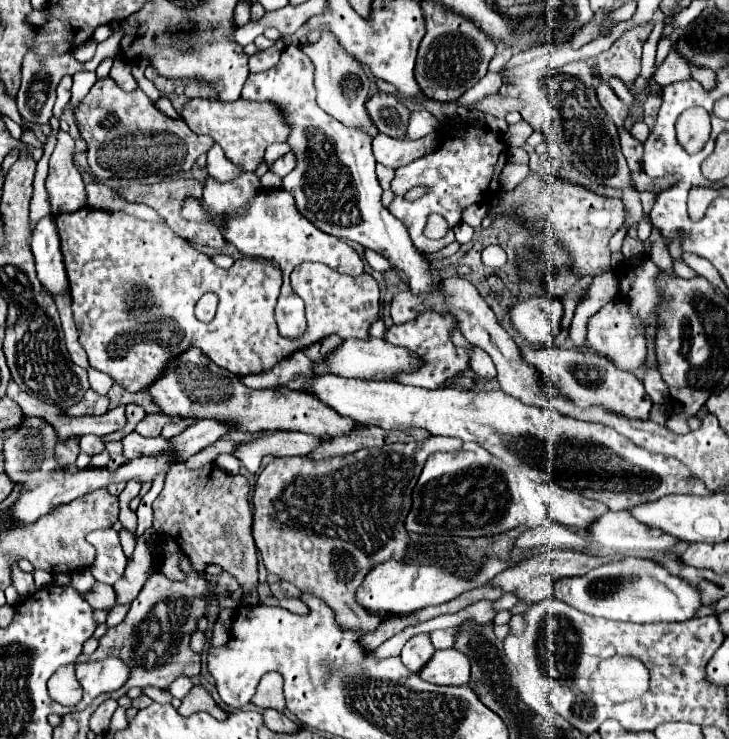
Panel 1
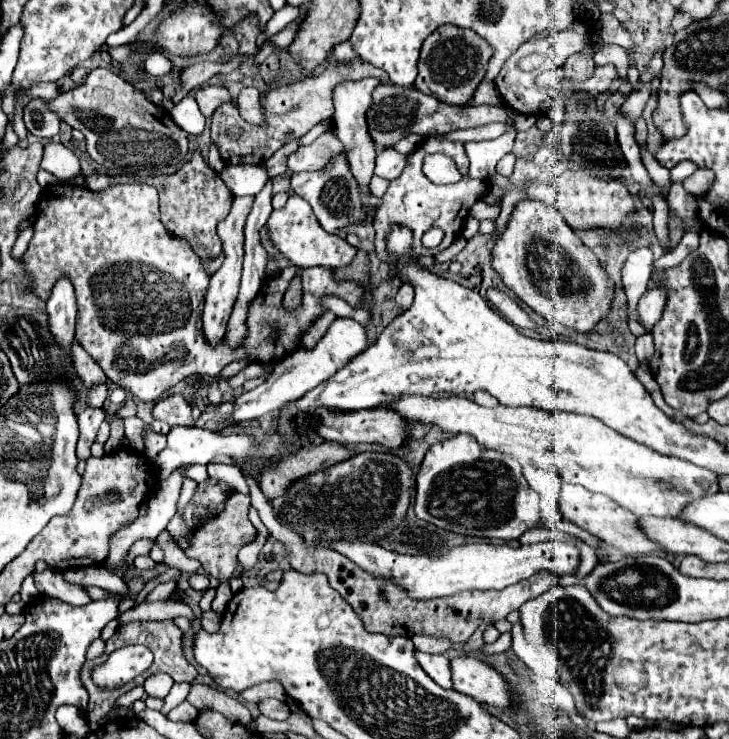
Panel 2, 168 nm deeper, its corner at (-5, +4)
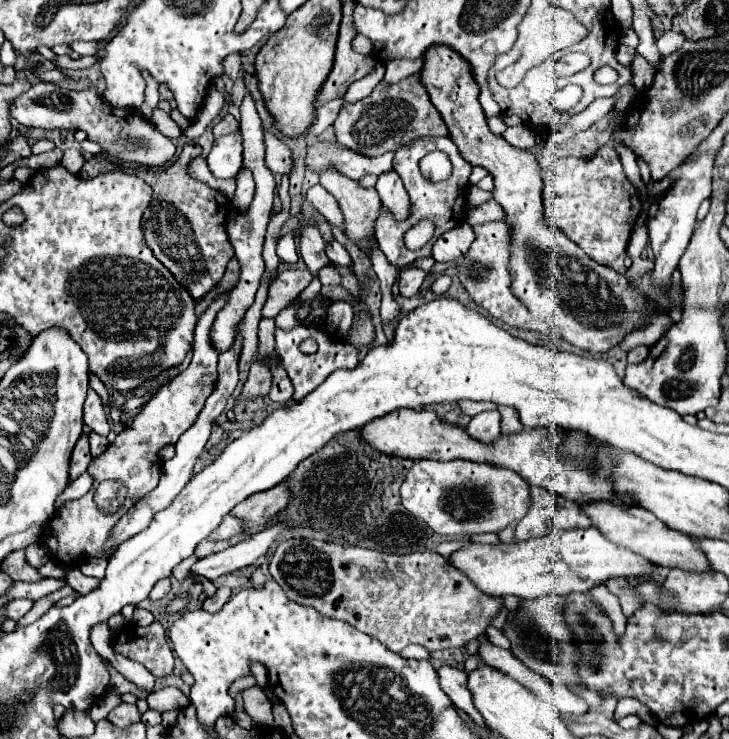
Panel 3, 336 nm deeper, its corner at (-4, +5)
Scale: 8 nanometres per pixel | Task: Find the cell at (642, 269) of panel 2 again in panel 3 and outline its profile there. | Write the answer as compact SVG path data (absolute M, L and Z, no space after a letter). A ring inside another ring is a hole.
M639 345L635 349L632 349L627 354L627 362L629 364L639 364L644 361L649 354L649 348L645 345Z

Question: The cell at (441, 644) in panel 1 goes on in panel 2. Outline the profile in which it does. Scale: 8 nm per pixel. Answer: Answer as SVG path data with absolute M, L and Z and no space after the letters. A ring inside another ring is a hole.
M417 635L413 639L413 643L417 649L427 651L427 653L445 653L445 651L451 651L455 647L453 641L447 641L441 637L425 637L425 635Z

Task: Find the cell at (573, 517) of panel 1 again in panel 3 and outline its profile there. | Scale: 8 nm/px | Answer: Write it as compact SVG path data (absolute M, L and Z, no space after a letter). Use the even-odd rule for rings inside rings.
M592 502L592 504L584 504L582 510L592 520L592 526L596 526L608 540L612 540L614 544L628 546L632 552L638 552L640 556L648 558L650 562L658 566L680 568L686 572L712 572L712 566L708 564L708 558L704 556L696 540L692 540L690 536L684 536L682 532L668 528L662 520L652 516L652 512L640 506L622 508L610 502Z

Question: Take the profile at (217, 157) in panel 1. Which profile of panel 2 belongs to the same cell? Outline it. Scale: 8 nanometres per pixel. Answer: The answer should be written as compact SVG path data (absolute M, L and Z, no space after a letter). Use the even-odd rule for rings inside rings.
M227 165L219 173L221 181L231 189L233 195L257 195L267 183L269 175L265 165Z

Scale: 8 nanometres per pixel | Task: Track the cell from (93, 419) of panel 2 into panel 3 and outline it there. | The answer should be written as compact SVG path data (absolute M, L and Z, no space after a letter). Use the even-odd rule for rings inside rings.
M82 434L78 444L74 446L74 452L70 456L70 470L68 470L68 476L70 476L70 482L76 480L82 472L86 472L88 464L93 457L90 456L90 450L88 450L88 434Z

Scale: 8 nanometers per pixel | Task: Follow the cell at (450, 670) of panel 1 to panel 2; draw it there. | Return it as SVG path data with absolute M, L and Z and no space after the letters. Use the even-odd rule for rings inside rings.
M461 655L451 659L449 665L453 671L453 687L459 693L465 693L485 705L495 705L499 709L507 709L511 705L509 685L487 663Z

